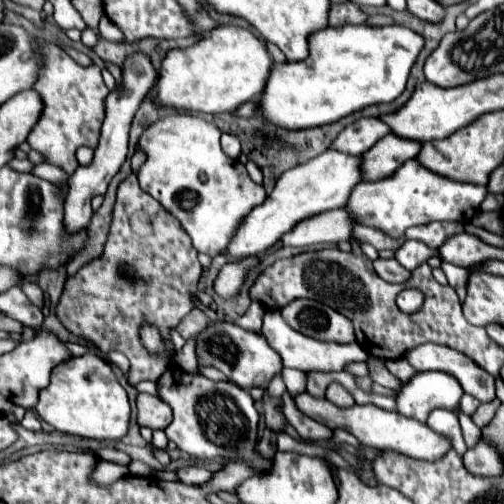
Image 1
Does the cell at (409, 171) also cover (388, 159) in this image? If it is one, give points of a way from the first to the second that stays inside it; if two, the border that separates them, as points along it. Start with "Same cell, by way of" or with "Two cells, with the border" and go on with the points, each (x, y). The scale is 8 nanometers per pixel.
Two cells, with the border (362, 182), (380, 181), (392, 175), (405, 161), (414, 159)

